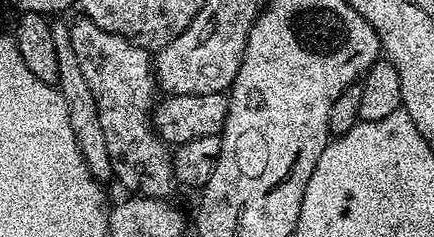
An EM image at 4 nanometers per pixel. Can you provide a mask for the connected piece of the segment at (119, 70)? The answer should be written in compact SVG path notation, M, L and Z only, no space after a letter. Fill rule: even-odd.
M79 17L70 24L73 50L77 53L82 76L97 101L97 117L101 117L101 130L105 132L105 145L109 148L111 174L132 196L144 195L150 199L167 199L177 188L173 151L155 133L151 126L151 112L157 102L157 80L153 70L153 59L148 48L138 47L117 33L101 29L92 19Z

